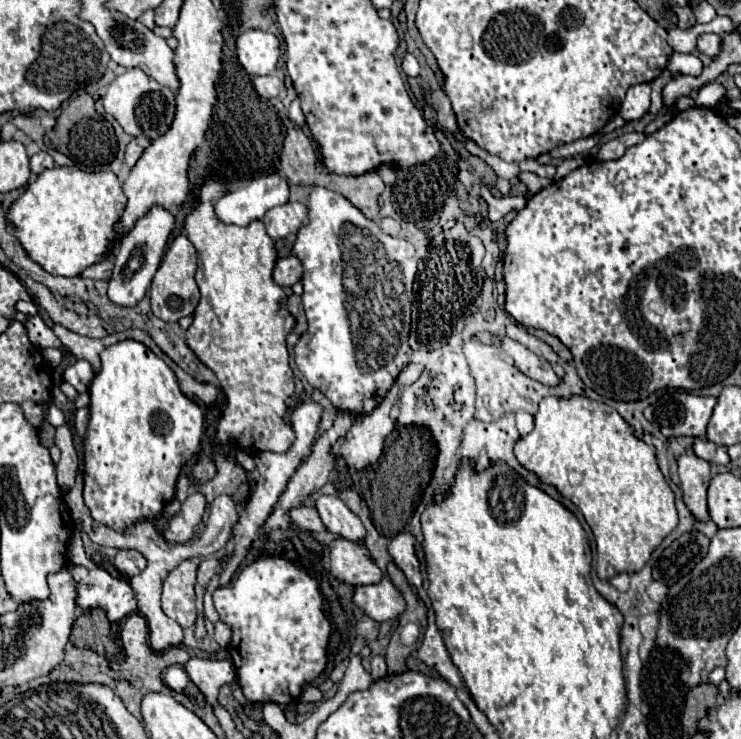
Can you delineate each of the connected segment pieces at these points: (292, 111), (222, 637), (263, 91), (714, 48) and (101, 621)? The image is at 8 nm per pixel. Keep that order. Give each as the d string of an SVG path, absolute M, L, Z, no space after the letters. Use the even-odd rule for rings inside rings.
M298 98L293 100L290 104L288 116L295 123L295 125L305 124L305 117L301 110L301 104Z
M215 622L215 634L213 634L213 638L215 638L215 642L219 644L219 646L227 646L229 644L229 640L231 640L231 630L229 630L229 626L227 624L223 624L223 622Z
M257 76L253 80L253 84L255 84L255 90L261 98L275 98L281 82L279 82L277 76Z
M701 34L697 38L697 50L711 58L719 54L719 44L721 44L721 38L717 34Z
M99 608L94 610L95 614L91 614L90 610L79 614L71 632L71 644L79 648L91 648L99 655L102 650L104 656L110 658L119 653L120 649L112 639L110 622L105 612Z

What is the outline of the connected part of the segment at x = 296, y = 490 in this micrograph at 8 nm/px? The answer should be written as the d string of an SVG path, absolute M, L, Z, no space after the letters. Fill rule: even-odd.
M341 410L337 412L333 426L317 438L317 442L313 444L313 452L311 452L311 456L309 456L309 458L305 458L305 460L301 462L301 466L297 468L297 472L295 472L295 474L293 474L293 478L289 480L287 490L283 492L283 496L279 498L279 504L275 506L275 510L273 510L273 514L269 516L267 524L263 526L265 534L269 534L273 528L285 528L285 526L289 526L287 510L289 510L289 508L293 508L293 506L303 504L303 500L305 500L309 494L313 494L315 490L319 490L319 488L329 480L331 472L333 472L333 470L335 470L335 466L337 466L337 456L333 456L333 454L331 454L331 446L333 446L341 436L345 436L345 432L351 428L351 424L353 424L353 420L355 420L355 418L357 418L357 414L341 412Z

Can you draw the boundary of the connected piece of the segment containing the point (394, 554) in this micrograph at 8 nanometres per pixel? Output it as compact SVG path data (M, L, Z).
M401 532L393 536L389 544L389 554L393 562L405 572L407 580L419 590L423 584L423 576L421 576L421 562L415 552L415 536L411 532Z

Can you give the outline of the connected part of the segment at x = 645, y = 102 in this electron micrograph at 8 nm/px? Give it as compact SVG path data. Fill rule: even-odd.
M637 84L627 90L627 96L621 104L619 116L627 122L641 120L649 110L649 84Z

